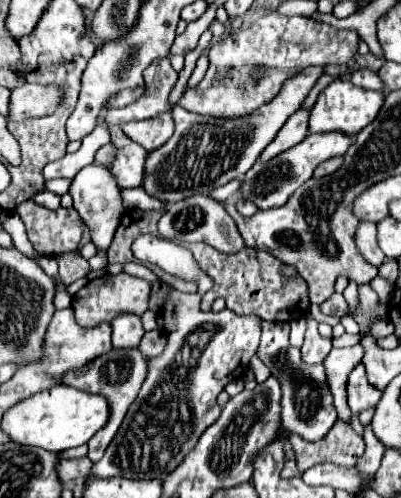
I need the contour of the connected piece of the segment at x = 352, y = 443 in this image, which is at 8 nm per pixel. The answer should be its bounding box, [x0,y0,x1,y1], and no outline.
[289,421,365,473]

